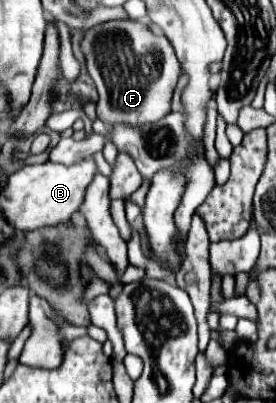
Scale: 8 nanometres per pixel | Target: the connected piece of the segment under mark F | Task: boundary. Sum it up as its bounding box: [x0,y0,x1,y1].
[81,20,181,126]

